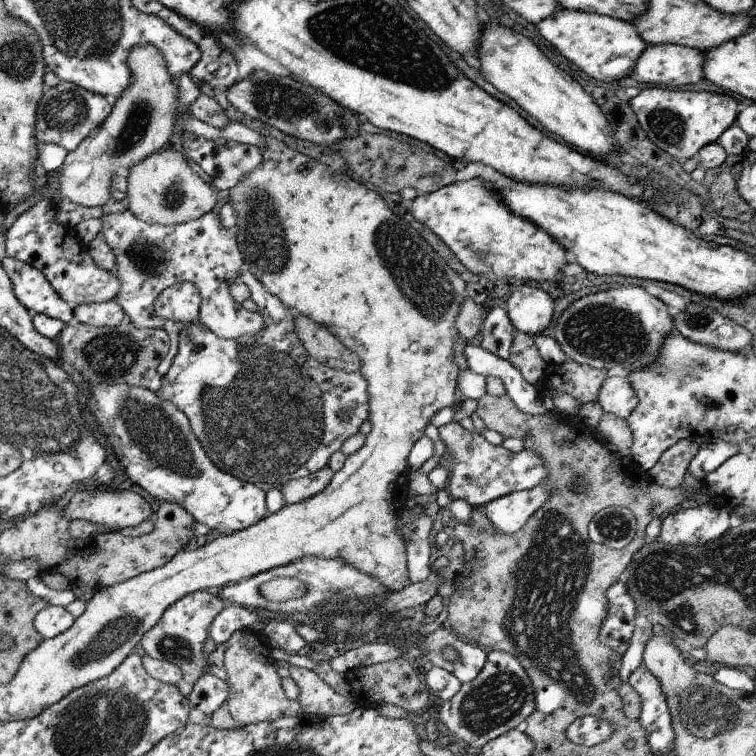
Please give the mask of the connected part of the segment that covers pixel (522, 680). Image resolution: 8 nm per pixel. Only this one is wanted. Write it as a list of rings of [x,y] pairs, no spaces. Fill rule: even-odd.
[[[489,651],[484,668],[478,676],[471,681],[461,683],[460,690],[443,702],[440,707],[438,721],[438,733],[450,731],[458,738],[464,740],[472,748],[482,748],[490,740],[508,732],[509,730],[522,727],[532,712],[535,712],[534,689],[528,674],[520,662],[511,654],[504,651]]]

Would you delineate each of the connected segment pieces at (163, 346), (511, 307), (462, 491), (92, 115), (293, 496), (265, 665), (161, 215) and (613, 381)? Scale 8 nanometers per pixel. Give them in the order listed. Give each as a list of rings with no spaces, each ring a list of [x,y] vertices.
[[[125,316],[122,323],[112,327],[96,327],[80,322],[72,322],[66,325],[66,328],[60,332],[56,338],[60,351],[60,360],[75,372],[76,376],[88,384],[130,384],[130,386],[144,386],[150,388],[152,392],[158,393],[160,388],[161,374],[157,368],[162,360],[169,354],[169,336],[166,330],[162,328],[138,328],[132,324],[132,320]]]
[[[522,285],[503,301],[510,322],[516,331],[538,336],[552,322],[554,301],[541,287]]]
[[[453,422],[445,424],[439,428],[439,436],[448,446],[448,452],[444,454],[446,460],[442,455],[442,460],[439,461],[439,464],[448,470],[445,490],[450,498],[463,498],[472,507],[488,504],[488,502],[514,491],[530,490],[542,483],[548,476],[548,472],[544,468],[544,460],[534,450],[523,449],[519,452],[512,452],[502,445],[489,444],[478,430],[472,430],[465,424]]]
[[[60,80],[56,86],[46,90],[38,104],[37,132],[39,146],[42,144],[56,144],[66,148],[68,152],[76,150],[86,136],[94,132],[94,128],[101,126],[102,122],[110,116],[113,106],[108,103],[105,96],[94,94],[78,85]]]
[[[328,466],[321,468],[320,471],[313,475],[304,476],[290,480],[286,484],[282,484],[282,498],[286,505],[302,502],[324,490],[335,472]]]
[[[250,629],[236,631],[228,641],[224,664],[229,676],[226,681],[230,685],[230,692],[226,704],[232,718],[241,726],[264,721],[278,723],[278,718],[296,718],[296,714],[300,714],[300,702],[288,700],[282,690],[276,659],[272,660],[272,656],[266,654],[270,647],[266,635]]]
[[[174,147],[150,154],[146,160],[130,168],[123,177],[126,181],[129,209],[134,216],[148,224],[189,223],[209,213],[212,208],[219,208],[223,203],[223,195],[208,182],[204,182],[200,174],[190,172],[188,162]]]
[[[606,376],[597,398],[603,411],[627,419],[638,406],[638,396],[628,376]]]

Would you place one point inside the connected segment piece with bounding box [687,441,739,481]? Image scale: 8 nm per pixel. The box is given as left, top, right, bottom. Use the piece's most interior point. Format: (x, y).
(709, 457)

